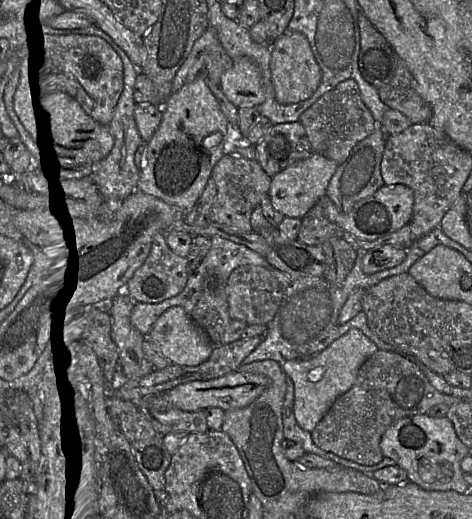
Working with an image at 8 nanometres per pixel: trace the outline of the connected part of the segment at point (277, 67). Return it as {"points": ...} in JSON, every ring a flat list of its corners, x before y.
{"points":[[288,32,278,38,271,52,271,79,278,103,289,105,309,99,320,85,321,69,314,57,309,41,300,32]]}

